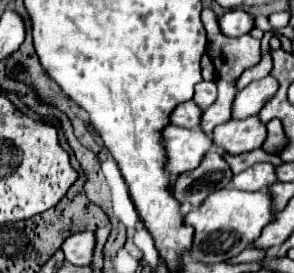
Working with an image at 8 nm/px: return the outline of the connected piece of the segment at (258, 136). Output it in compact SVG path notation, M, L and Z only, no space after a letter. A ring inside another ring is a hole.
M250 116L246 120L230 120L214 128L212 140L216 146L222 146L230 154L250 152L260 148L266 140L266 124L258 116Z

